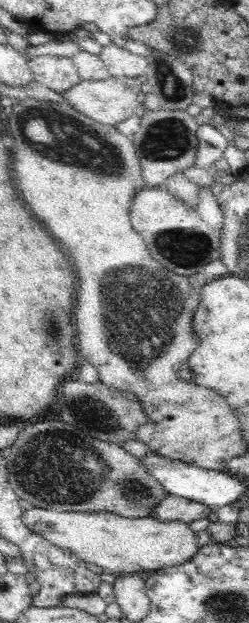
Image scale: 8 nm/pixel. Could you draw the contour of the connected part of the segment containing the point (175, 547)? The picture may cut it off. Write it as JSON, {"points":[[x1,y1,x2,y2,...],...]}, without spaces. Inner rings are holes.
{"points":[[34,507,22,512,21,520,60,549,73,553,80,561,95,563,116,576,147,573,186,563,198,551,195,532,182,521,164,522,148,518,128,518,112,512,61,512]]}

